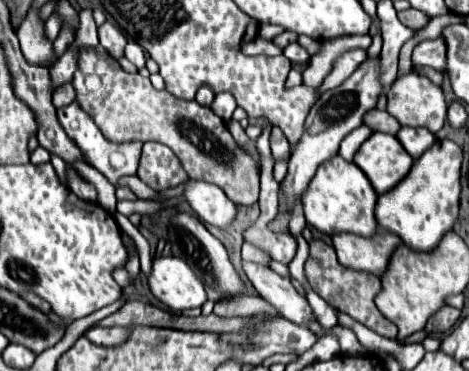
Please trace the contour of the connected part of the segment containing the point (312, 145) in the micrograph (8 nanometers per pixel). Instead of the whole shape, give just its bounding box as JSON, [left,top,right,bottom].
[284,58,382,206]

